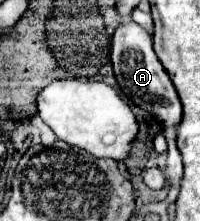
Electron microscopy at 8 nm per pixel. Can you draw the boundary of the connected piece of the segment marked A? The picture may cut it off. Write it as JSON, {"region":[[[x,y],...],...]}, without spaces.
{"region":[[[128,21],[114,31],[110,59],[112,59],[114,75],[120,89],[134,105],[152,113],[164,127],[176,127],[180,123],[182,105],[180,105],[178,93],[152,49],[152,37],[140,25],[136,25],[134,21]]]}

